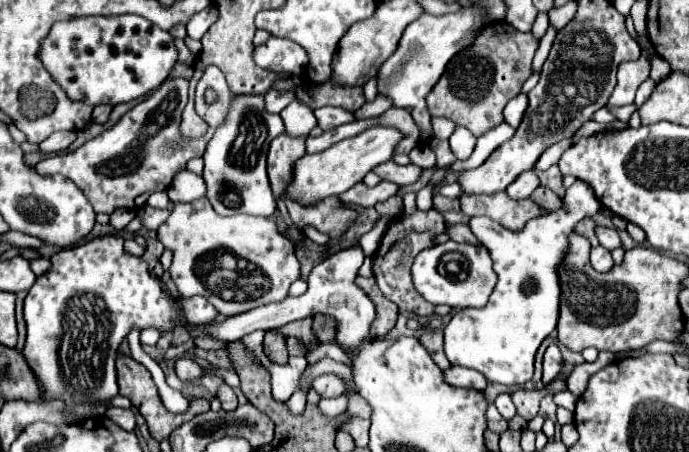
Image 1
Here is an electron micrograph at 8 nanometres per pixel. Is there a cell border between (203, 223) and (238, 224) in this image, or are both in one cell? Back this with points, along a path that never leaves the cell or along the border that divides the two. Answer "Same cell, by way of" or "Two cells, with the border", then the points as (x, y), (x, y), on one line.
Same cell, by way of (220, 225)

